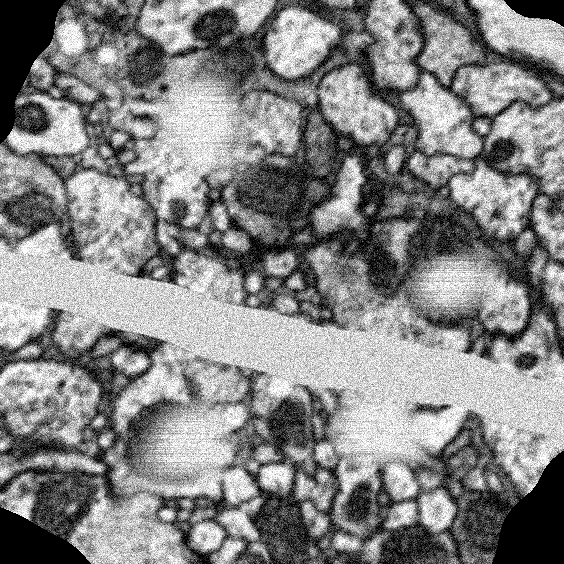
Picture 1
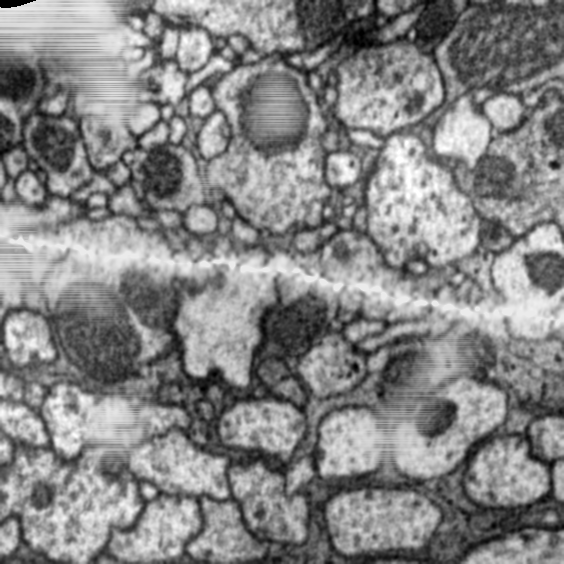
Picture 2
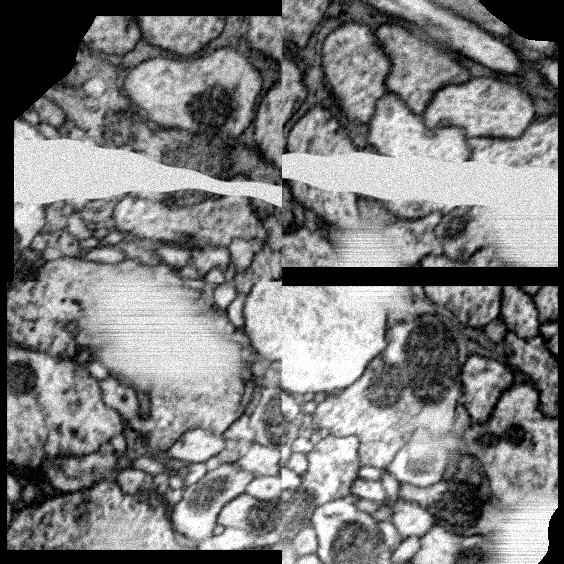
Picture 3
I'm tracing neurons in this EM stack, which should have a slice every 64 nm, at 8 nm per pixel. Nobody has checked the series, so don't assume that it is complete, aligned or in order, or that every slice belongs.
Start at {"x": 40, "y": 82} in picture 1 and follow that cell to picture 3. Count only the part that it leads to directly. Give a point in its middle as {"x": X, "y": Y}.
{"x": 51, "y": 113}

